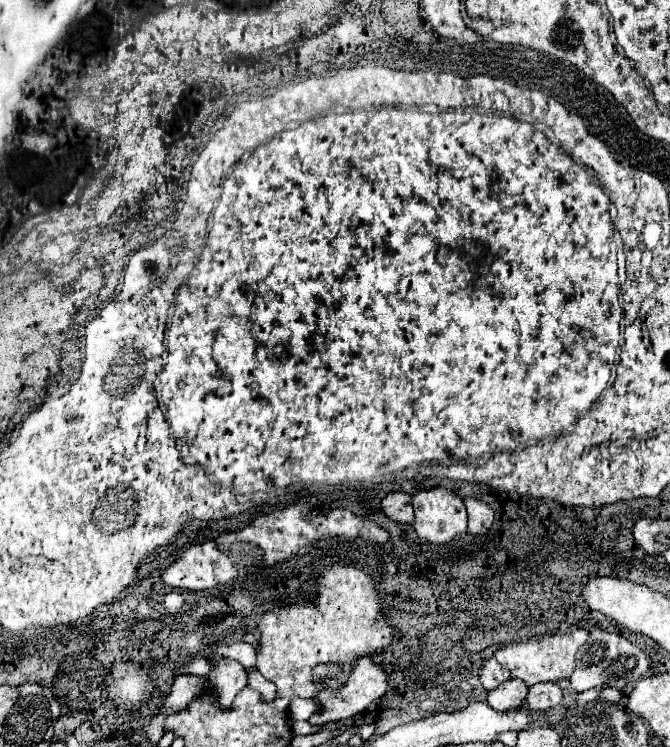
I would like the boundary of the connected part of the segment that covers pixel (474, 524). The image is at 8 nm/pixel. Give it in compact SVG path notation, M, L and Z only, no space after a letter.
M464 498L464 502L468 508L468 532L470 534L488 532L492 528L494 510L478 498Z

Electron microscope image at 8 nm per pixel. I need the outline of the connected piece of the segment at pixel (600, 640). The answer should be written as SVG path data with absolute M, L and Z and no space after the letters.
M594 628L594 630L590 630L590 640L578 650L578 668L574 670L570 684L572 684L574 692L584 692L588 688L600 686L600 684L608 684L610 688L624 690L628 684L638 682L648 672L650 672L650 660L636 644L632 644L622 634Z

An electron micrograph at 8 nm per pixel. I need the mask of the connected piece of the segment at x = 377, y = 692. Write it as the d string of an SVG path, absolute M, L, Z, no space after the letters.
M362 658L354 666L354 672L350 674L350 680L346 682L346 688L340 688L338 692L318 692L316 700L322 704L322 712L308 718L310 724L328 724L332 720L346 720L350 716L366 712L376 700L380 700L388 690L388 674L382 670L380 664L376 664L372 658Z

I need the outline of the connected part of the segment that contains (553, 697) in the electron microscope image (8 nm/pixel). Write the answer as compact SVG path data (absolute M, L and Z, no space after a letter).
M540 682L530 686L530 692L526 696L526 706L534 712L538 710L550 710L558 706L564 698L564 690L558 682Z

